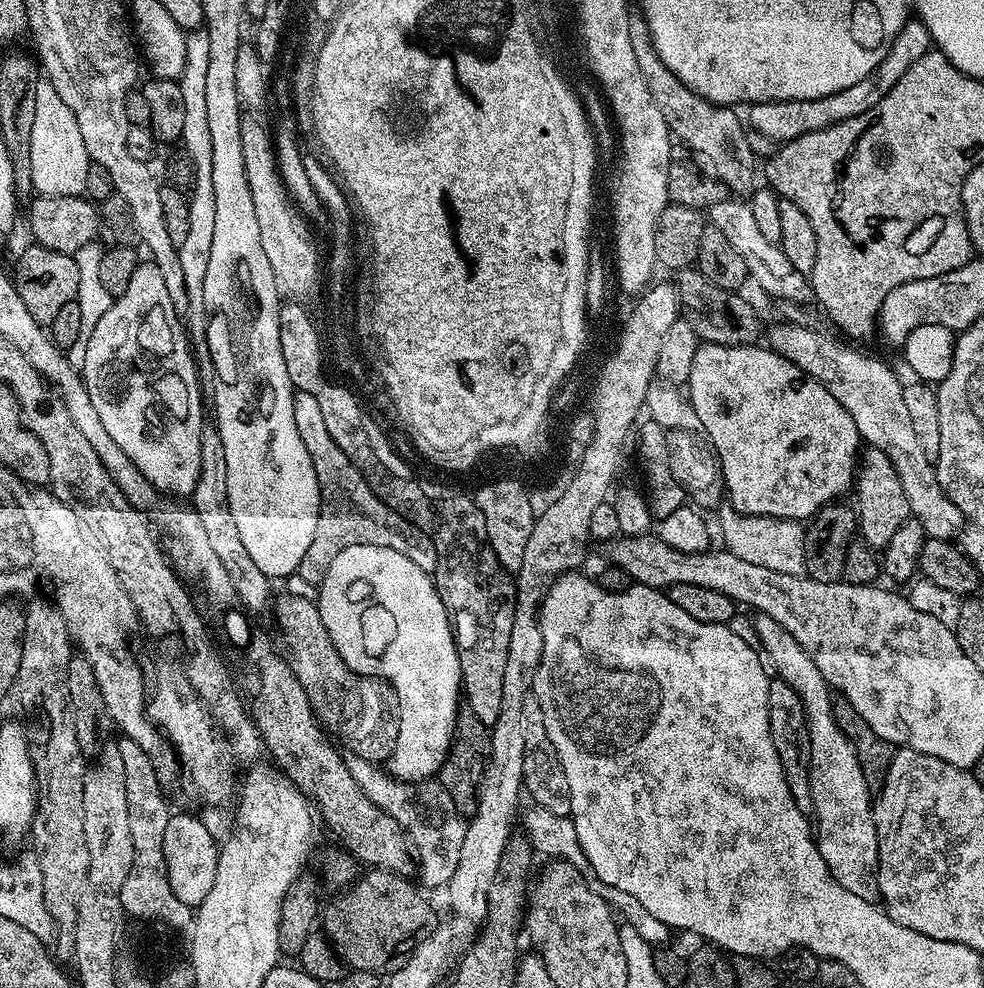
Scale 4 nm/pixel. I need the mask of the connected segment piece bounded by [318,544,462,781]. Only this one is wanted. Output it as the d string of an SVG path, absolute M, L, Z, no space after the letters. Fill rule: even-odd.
M346 546L330 562L326 578L318 585L320 617L330 634L330 642L338 650L342 662L352 672L365 676L367 672L380 672L392 684L400 684L400 700L404 704L404 736L398 736L396 745L386 761L386 768L398 780L427 781L439 773L452 746L452 732L456 728L458 709L462 704L460 659L452 622L436 592L436 581L410 558L386 546Z

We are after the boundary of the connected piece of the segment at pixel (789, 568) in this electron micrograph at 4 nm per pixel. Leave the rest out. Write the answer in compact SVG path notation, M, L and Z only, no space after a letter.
M725 507L720 528L724 531L723 547L754 566L766 566L766 570L778 570L778 574L805 575L804 553L805 525L799 520L775 520L773 516L746 516L735 508Z

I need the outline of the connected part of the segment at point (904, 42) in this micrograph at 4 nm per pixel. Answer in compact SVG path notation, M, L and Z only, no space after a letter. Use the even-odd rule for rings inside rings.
M909 18L894 38L886 58L882 58L876 69L862 78L862 82L854 82L854 86L846 86L846 90L838 90L838 94L826 94L826 98L758 102L747 109L747 127L774 138L777 145L782 145L794 138L802 138L802 134L814 134L814 130L826 130L826 126L846 122L846 118L858 118L858 114L866 114L870 106L878 106L878 102L882 102L882 98L894 90L898 78L902 78L902 74L906 74L906 70L910 70L910 66L914 66L914 62L918 62L918 58L922 58L922 54L932 47L932 35L928 33L926 25L919 18Z

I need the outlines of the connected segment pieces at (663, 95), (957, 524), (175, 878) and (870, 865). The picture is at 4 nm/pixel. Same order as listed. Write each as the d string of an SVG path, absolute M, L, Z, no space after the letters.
M639 10L629 11L629 26L630 46L634 50L634 58L638 58L638 70L642 70L642 78L646 78L650 94L654 94L654 102L658 102L658 110L662 110L662 118L666 118L668 131L689 148L687 151L711 175L728 187L729 193L751 193L758 184L758 158L750 150L746 124L741 113L739 116L735 107L715 104L702 98L668 69L666 62L658 58L658 50L654 50L650 26L646 26L646 18Z
M776 324L769 332L767 329L766 344L782 358L797 364L807 376L826 386L826 390L830 390L830 394L834 394L834 398L846 406L846 414L854 418L861 441L867 447L882 450L882 454L894 462L894 470L898 470L898 479L902 482L902 491L910 501L911 519L922 522L925 537L948 542L961 535L965 527L964 515L942 490L933 457L922 450L918 430L914 430L906 410L902 380L882 361L863 356L856 349L847 348L832 337L815 332L812 328L803 328L800 324Z
M188 812L169 815L166 822L166 835L162 842L162 854L166 854L166 874L170 878L170 890L174 890L174 898L189 908L195 910L202 902L206 902L206 894L214 887L214 874L218 871L218 840L212 837L212 832L196 816Z
M757 615L754 623L759 651L766 657L771 671L796 691L804 708L810 742L810 812L814 817L816 845L837 882L846 886L850 894L875 901L880 896L880 886L876 881L878 838L872 821L874 796L858 762L858 754L854 754L854 746L850 746L842 730L838 730L838 722L834 722L833 693L826 678L822 678L822 670L814 666L810 654L798 646L798 638L794 638L786 626L778 626L774 618L762 615Z

